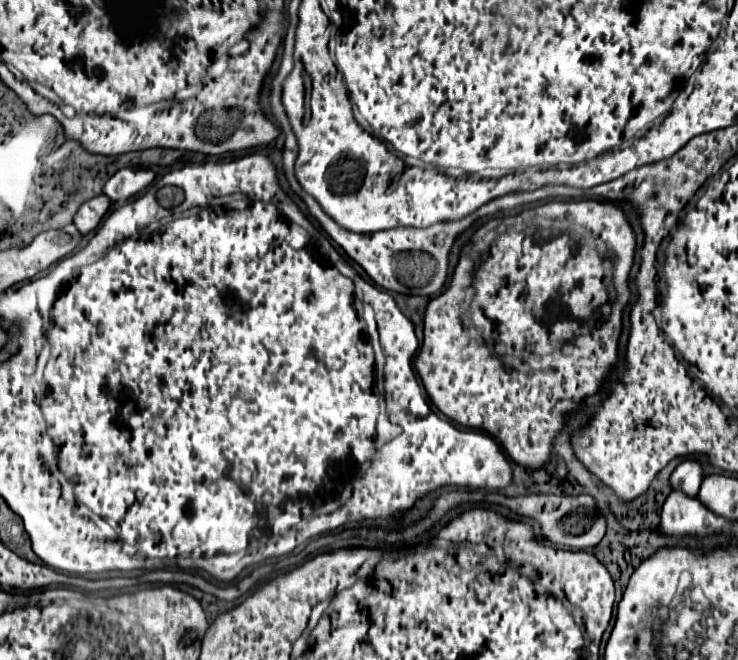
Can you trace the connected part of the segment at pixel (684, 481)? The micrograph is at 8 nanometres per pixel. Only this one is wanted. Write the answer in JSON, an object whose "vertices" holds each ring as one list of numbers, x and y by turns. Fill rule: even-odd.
{"vertices":[[683,460,671,474,671,486,683,490,687,496,697,496,703,480,703,466,697,460]]}

